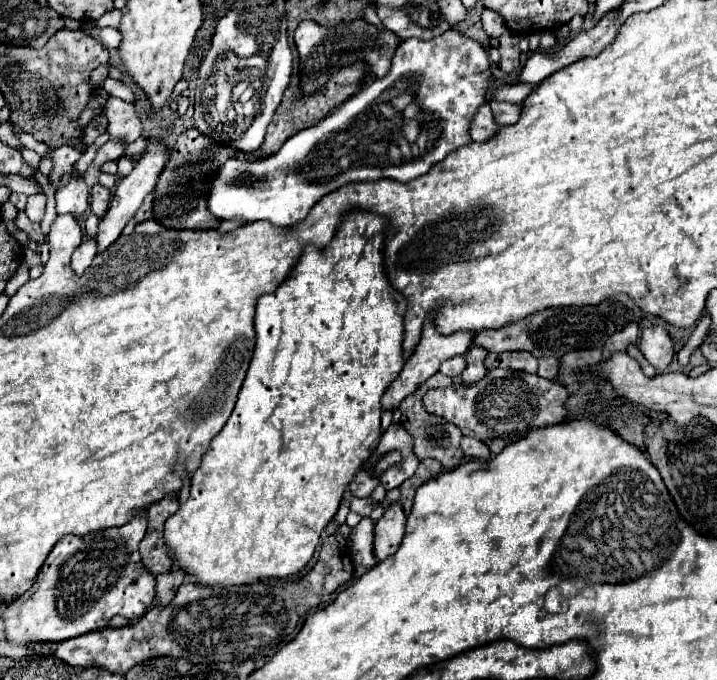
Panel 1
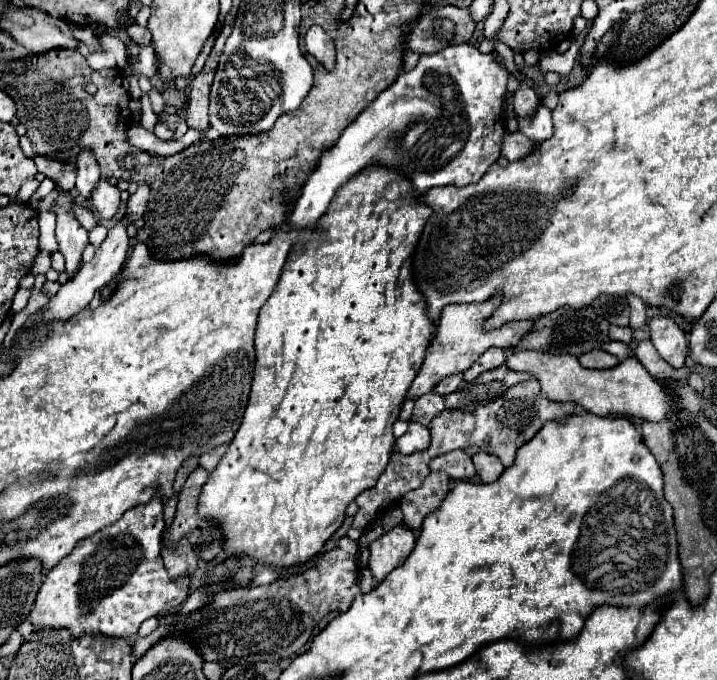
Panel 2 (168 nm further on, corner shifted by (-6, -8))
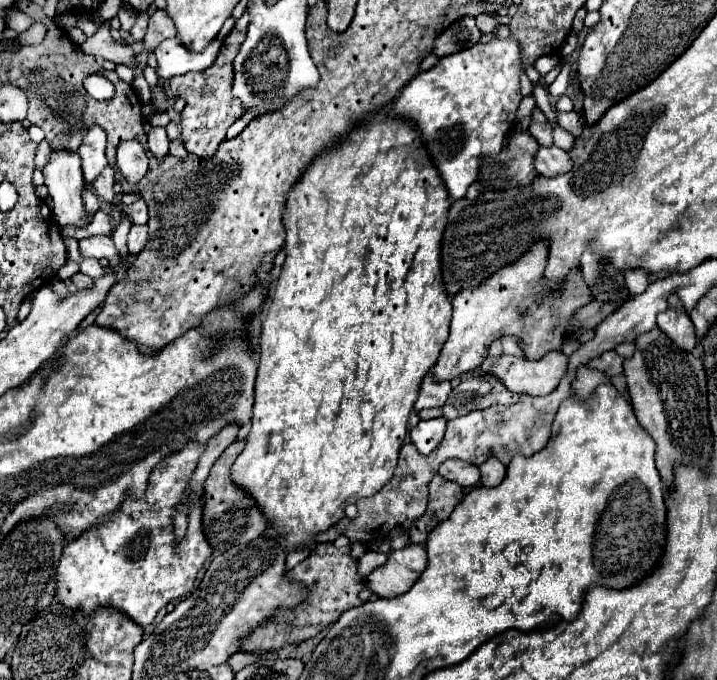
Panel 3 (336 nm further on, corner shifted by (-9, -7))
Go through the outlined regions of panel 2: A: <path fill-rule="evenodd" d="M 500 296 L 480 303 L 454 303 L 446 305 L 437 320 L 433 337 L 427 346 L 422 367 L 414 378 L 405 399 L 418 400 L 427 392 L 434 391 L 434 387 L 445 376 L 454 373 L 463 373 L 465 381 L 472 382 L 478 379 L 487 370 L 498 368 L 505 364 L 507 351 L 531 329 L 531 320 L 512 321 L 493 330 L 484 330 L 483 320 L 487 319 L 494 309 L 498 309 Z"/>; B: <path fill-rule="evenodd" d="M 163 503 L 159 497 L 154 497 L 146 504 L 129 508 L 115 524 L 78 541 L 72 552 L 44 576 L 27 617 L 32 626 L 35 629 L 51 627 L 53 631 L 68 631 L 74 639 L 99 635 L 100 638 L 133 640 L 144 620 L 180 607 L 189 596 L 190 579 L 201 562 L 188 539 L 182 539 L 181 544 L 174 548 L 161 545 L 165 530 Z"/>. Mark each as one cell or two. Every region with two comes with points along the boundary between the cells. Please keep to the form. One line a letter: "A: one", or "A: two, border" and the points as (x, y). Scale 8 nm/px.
A: two, border (507, 350), (492, 346), (486, 349), (468, 369), (462, 372)
B: two, border (162, 546), (160, 555), (168, 575), (173, 579), (181, 576), (189, 579)

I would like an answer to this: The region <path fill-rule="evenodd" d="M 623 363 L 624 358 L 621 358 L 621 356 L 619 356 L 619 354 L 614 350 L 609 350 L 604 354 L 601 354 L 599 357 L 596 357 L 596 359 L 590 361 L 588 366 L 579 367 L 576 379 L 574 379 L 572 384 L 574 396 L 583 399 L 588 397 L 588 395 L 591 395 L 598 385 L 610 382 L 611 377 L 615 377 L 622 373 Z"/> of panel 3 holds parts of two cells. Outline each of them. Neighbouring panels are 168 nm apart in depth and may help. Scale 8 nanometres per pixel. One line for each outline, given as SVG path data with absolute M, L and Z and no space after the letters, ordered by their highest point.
M614 350L606 351L588 363L589 370L601 371L607 377L615 377L623 371L624 358Z
M588 366L579 367L576 379L572 384L574 396L583 399L591 395L593 391L603 383L610 382L610 378L601 371L589 370Z

